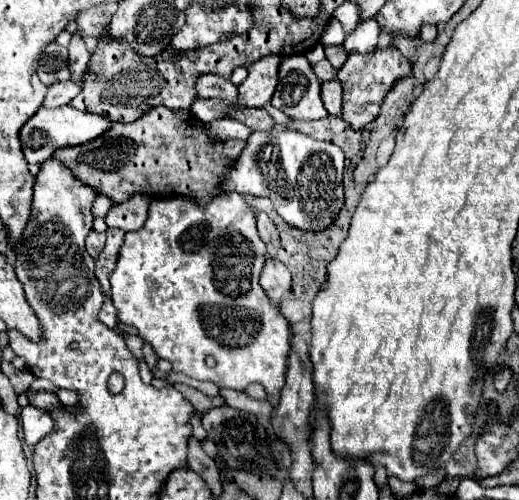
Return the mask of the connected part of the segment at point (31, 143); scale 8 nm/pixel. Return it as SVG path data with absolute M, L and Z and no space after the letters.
M40 106L36 116L32 116L32 120L28 120L24 124L24 128L20 128L22 152L24 152L24 158L26 158L28 164L40 164L46 158L50 158L58 148L90 142L96 136L100 136L102 132L106 132L108 128L110 128L110 120L96 116L96 114L80 112L72 106L64 106L64 108L44 108L44 106Z

